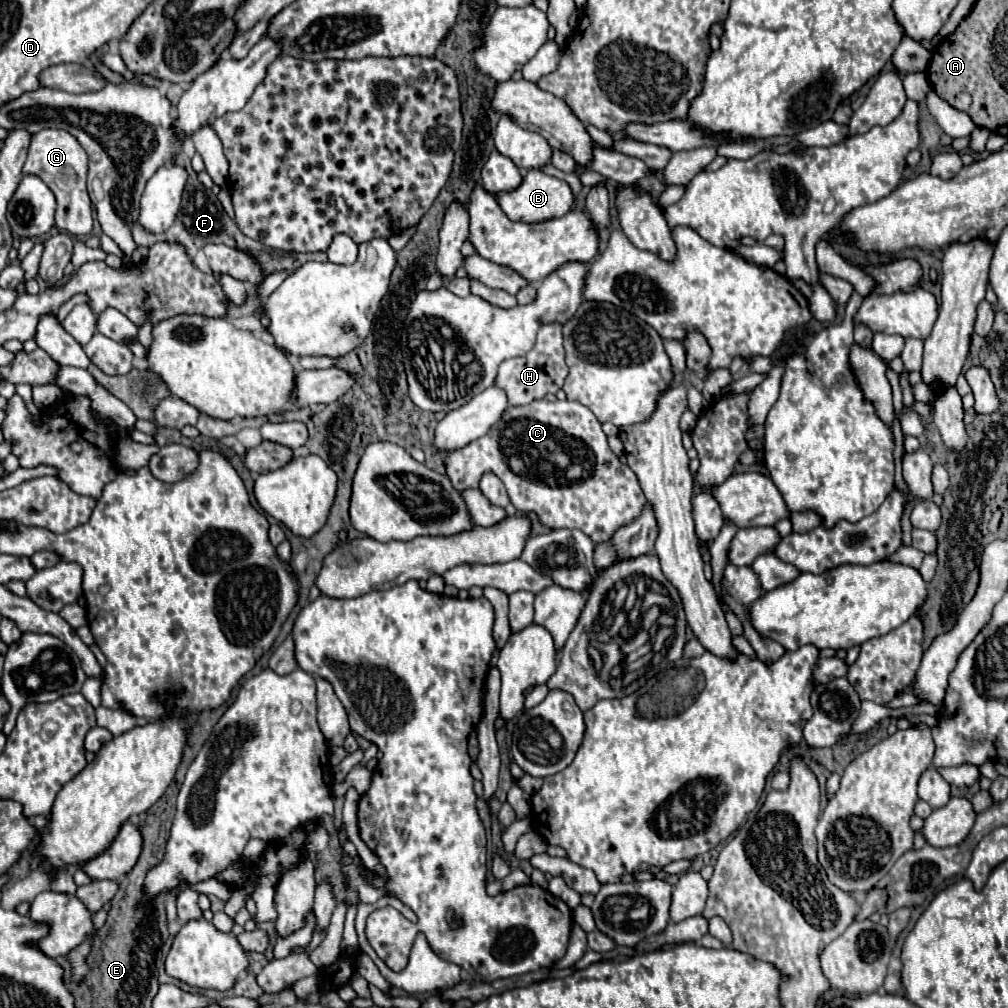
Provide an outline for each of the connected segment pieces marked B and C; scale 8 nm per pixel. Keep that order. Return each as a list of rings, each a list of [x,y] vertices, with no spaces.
[[[528,170],[518,188],[514,188],[510,192],[496,192],[494,198],[498,200],[504,214],[514,222],[530,222],[530,224],[544,222],[550,218],[564,216],[566,212],[570,212],[574,208],[574,194],[572,194],[570,186],[564,180],[544,174],[542,170]]]
[[[534,400],[532,404],[518,408],[508,406],[486,436],[474,440],[462,450],[446,452],[444,464],[446,474],[456,490],[478,488],[480,476],[484,472],[494,472],[504,482],[510,502],[516,506],[516,510],[522,514],[536,514],[540,524],[546,528],[578,528],[594,542],[610,538],[618,526],[632,522],[638,516],[638,510],[642,510],[646,504],[646,496],[636,474],[628,466],[622,466],[618,456],[610,450],[600,422],[586,406],[570,400]]]

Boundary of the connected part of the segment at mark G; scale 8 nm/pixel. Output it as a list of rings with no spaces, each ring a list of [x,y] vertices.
[[[40,130],[32,136],[32,144],[28,148],[28,158],[24,164],[24,174],[34,174],[44,180],[44,184],[56,196],[56,226],[60,230],[68,230],[70,234],[86,236],[93,228],[92,204],[86,192],[86,172],[88,172],[88,156],[76,138],[66,130]]]

